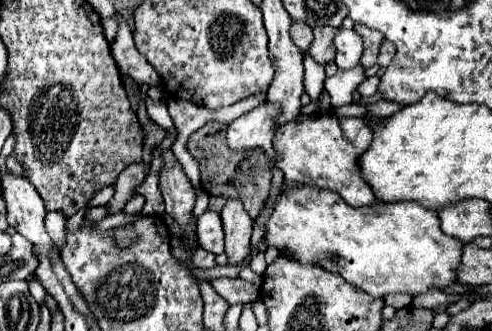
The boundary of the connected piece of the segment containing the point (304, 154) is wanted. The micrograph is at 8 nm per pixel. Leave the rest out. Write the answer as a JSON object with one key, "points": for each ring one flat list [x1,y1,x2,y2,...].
{"points":[[319,113,319,115,313,115,305,121,283,123,281,127,277,127,275,137,273,137,273,149,275,149,275,155,277,155,275,157,275,167,283,171,283,175,287,177,289,183,327,187,327,189,339,193,345,199,345,203,349,203,351,207,377,205,381,201,375,199,371,187,363,181,363,177,359,173,359,163,357,163,359,155,363,151,367,151,371,139,373,139,373,131,361,117,337,117,333,113]]}

